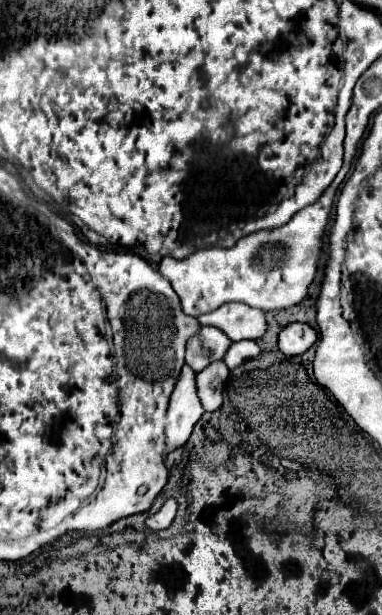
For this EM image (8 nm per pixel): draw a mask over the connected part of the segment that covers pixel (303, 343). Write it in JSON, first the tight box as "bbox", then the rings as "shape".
{"bbox":[279,323,317,357],"shape":[[[289,323],[279,333],[279,349],[287,357],[305,353],[317,341],[317,333],[307,323]]]}

